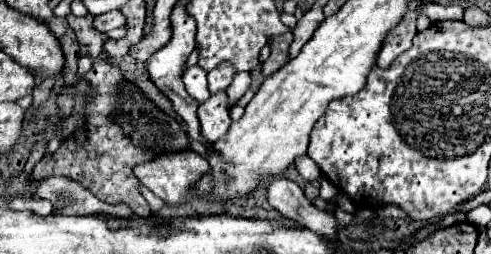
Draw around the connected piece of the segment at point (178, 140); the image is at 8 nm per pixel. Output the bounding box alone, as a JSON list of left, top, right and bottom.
[32,56,188,216]

